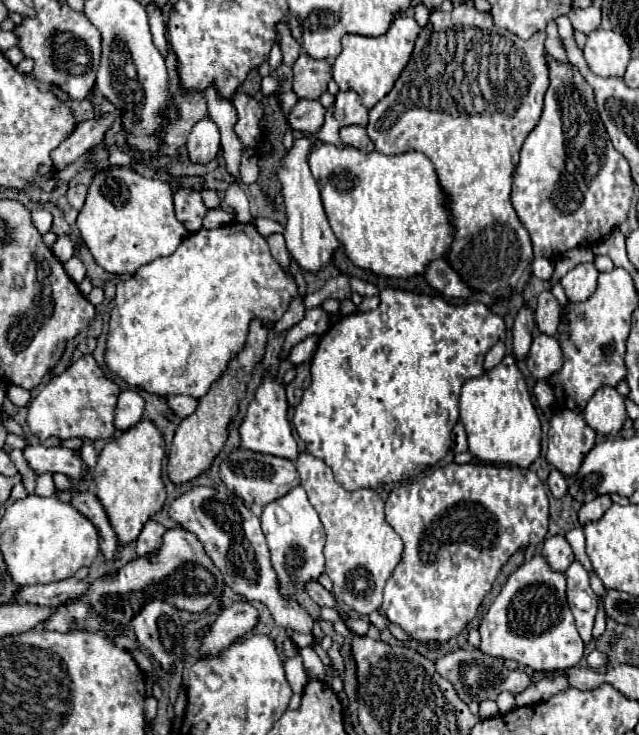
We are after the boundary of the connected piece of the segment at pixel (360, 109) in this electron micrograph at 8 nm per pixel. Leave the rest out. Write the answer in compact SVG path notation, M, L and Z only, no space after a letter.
M339 91L335 95L335 103L327 109L325 123L317 131L317 137L325 143L343 147L339 139L339 129L345 125L367 125L367 109L363 107L361 97L355 91Z

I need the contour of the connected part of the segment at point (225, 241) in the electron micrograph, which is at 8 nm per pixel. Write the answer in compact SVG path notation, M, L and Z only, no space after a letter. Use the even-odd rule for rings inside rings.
M231 223L231 225L225 225L225 227L219 227L219 229L201 229L201 231L195 231L195 233L189 233L181 245L177 247L177 251L169 257L157 257L155 261L143 265L141 269L135 271L135 275L131 275L129 279L125 281L119 281L117 285L117 295L113 299L113 309L111 309L111 319L109 319L109 337L107 337L107 351L105 351L105 363L107 367L117 375L121 377L127 385L131 387L139 387L147 393L153 393L153 395L159 395L159 397L171 397L171 395L191 395L195 399L203 397L211 383L217 381L223 371L227 369L227 363L243 349L245 345L245 337L247 337L247 327L249 323L259 317L263 319L265 323L271 323L271 321L279 321L283 317L283 313L287 311L291 299L297 297L297 285L293 281L291 275L287 275L281 265L271 257L269 253L269 247L267 247L267 241L265 237L261 237L255 229L253 223Z

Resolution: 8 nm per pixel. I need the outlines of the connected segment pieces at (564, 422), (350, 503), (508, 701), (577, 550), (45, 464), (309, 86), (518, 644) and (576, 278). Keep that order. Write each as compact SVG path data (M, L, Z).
M561 409L551 417L547 461L563 475L575 475L583 457L595 445L597 433L585 423L583 415L571 409Z
M301 453L295 465L299 469L301 487L307 491L307 497L319 513L327 533L325 571L333 581L335 599L359 615L377 611L383 601L383 587L403 553L401 537L385 521L383 499L373 489L345 491L333 479L333 473L325 461L309 453Z
M508 691L501 692L496 699L496 703L501 715L505 715L517 708L514 696Z
M576 527L570 530L566 533L565 537L572 547L575 559L577 559L587 571L591 571L591 561L589 561L589 557L587 557L585 536L582 528Z
M29 445L23 451L27 465L37 473L63 473L67 477L81 477L85 471L83 459L67 449L67 447L43 447L43 445Z
M301 53L293 63L293 91L301 99L319 99L331 81L331 65L325 59L311 59Z
M541 555L523 563L505 583L491 603L479 627L479 649L493 657L503 657L537 671L575 667L583 657L583 641L575 629L573 613L565 597L565 577L553 571Z
M581 263L575 269L571 269L561 279L561 285L563 285L569 301L571 303L587 301L597 289L597 275L599 275L599 271L595 269L593 263Z

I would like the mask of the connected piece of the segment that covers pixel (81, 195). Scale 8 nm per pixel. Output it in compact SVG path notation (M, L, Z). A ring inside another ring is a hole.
M71 185L67 189L67 201L71 207L75 209L81 209L83 207L83 201L85 201L85 193L87 193L87 187L85 185Z

